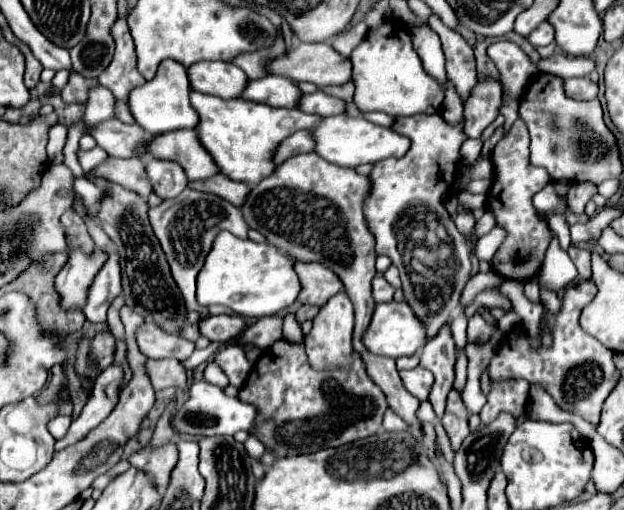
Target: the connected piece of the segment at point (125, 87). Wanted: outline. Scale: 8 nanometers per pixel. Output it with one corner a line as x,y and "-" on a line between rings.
118,17
114,27
110,29
114,41
116,41
116,53
112,63
102,71
98,77
100,85
110,89
116,99
126,101
128,91
136,85
142,85
146,79
136,69
136,53
134,53
134,41
128,31
126,17

